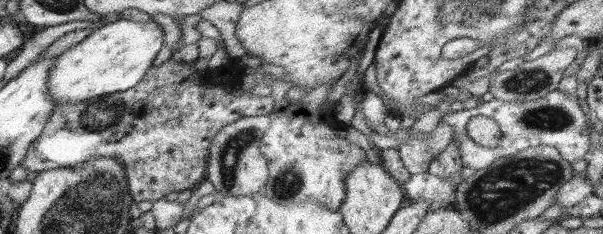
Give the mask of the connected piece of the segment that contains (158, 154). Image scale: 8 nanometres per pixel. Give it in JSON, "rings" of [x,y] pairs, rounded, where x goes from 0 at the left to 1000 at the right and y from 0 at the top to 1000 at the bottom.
{"rings":[[[380,244],[376,269],[357,291],[328,299],[308,265],[279,252],[265,282],[250,286],[231,359],[202,393],[161,410],[126,444],[93,457],[80,513],[73,573],[46,641],[46,667],[35,709],[46,735],[68,739],[98,718],[133,709],[153,679],[171,671],[194,679],[207,714],[207,756],[216,833],[224,868],[257,863],[284,829],[325,803],[340,761],[343,675],[350,598],[376,534],[405,500],[441,496],[453,483],[454,419],[423,415],[418,393],[403,393],[388,346],[406,312],[396,291],[396,244]]]}

